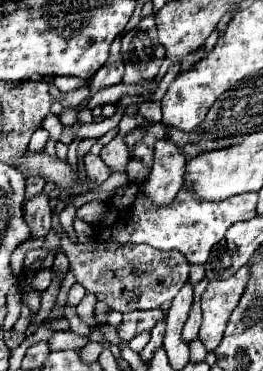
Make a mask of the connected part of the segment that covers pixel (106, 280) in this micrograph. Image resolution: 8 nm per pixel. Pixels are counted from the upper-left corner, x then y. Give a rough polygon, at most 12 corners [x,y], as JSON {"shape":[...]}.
{"shape":[[52,228],[87,292],[125,314],[159,308],[189,278],[177,250],[75,244]]}

